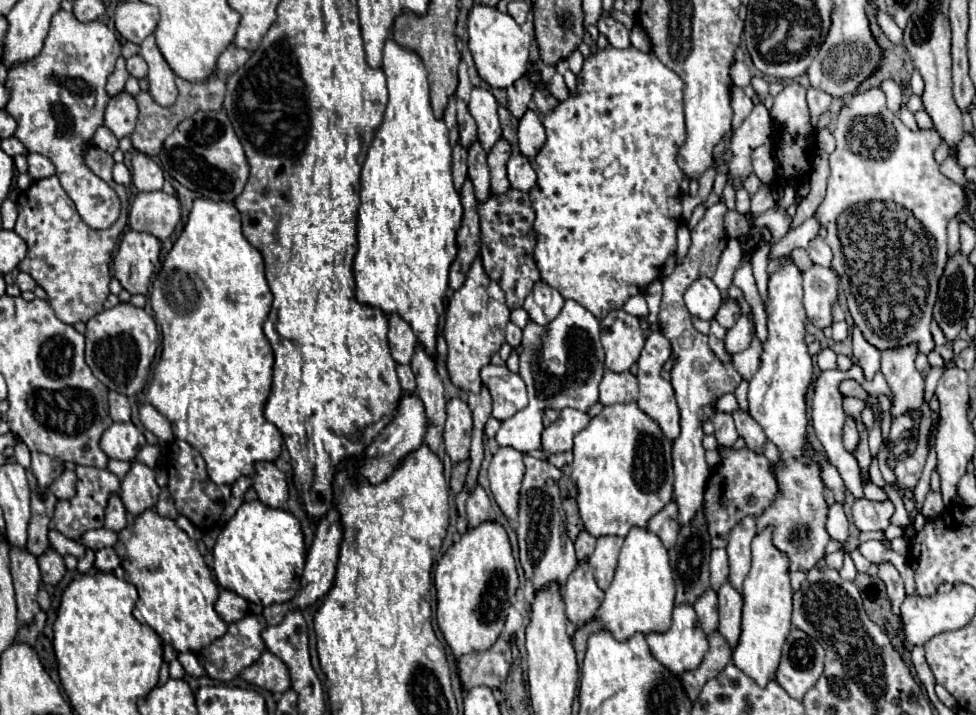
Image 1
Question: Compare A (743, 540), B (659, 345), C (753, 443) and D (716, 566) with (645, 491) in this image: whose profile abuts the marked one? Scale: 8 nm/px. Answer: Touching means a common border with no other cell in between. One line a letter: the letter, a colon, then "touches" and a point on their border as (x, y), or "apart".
A: apart
B: touches (654, 420)
C: apart
D: apart

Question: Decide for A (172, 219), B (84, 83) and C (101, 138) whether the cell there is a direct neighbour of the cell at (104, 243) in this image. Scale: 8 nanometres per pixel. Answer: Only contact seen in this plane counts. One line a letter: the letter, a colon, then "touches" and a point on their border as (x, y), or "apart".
A: touches (128, 215)
B: touches (109, 185)
C: touches (101, 149)

